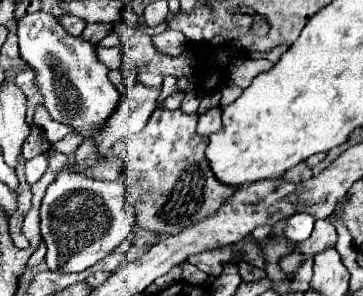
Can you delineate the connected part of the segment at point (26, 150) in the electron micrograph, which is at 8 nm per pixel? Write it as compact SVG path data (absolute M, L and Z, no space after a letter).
M34 127L24 142L22 155L25 160L29 160L40 153L48 151L48 149L50 149L50 143L44 130L40 127Z

